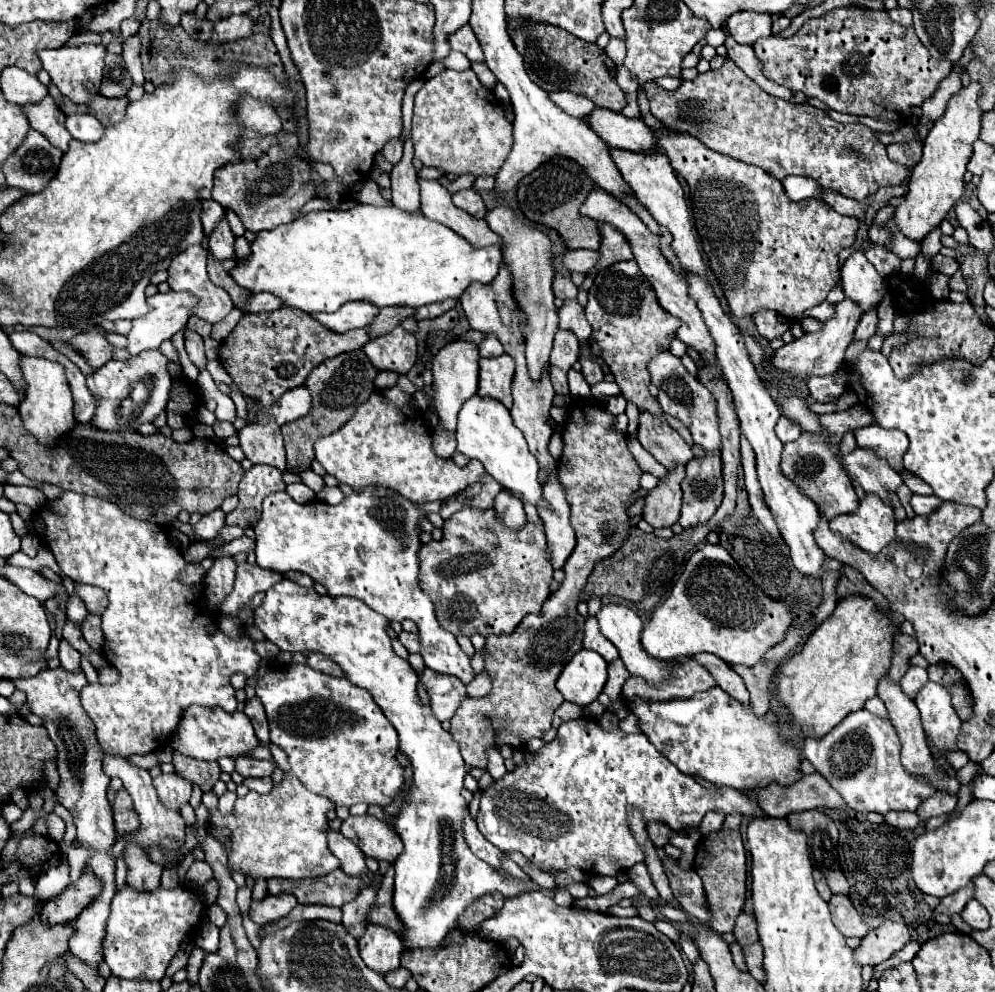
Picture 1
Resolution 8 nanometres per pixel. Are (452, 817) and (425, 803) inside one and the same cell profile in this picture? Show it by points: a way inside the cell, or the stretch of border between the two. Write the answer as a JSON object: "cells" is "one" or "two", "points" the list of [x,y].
{"cells":"one","points":[[445,798]]}

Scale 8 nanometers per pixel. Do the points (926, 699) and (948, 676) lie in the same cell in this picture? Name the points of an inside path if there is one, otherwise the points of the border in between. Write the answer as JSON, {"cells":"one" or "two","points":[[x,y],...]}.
{"cells":"two","points":[[929,680],[943,685],[950,692],[952,705],[956,713],[958,713],[958,717],[962,720]]}

